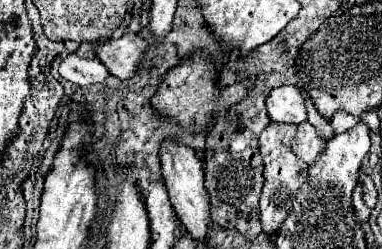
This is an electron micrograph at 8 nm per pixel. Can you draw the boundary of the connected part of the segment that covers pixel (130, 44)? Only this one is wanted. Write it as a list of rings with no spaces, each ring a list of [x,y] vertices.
[[[124,33],[122,37],[106,39],[94,47],[96,57],[106,65],[106,69],[118,79],[130,79],[136,73],[142,51],[148,43],[136,33]]]

